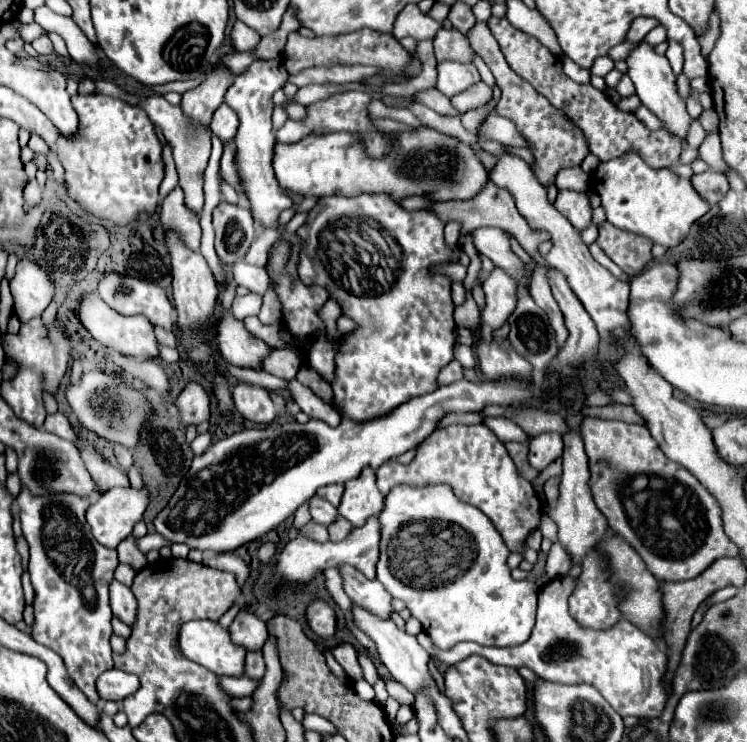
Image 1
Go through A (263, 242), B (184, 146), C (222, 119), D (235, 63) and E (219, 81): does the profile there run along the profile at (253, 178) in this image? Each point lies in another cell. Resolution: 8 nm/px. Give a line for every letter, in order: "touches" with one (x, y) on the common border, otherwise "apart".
A: touches (269, 228)
B: apart
C: touches (237, 118)
D: touches (245, 69)
E: touches (227, 89)

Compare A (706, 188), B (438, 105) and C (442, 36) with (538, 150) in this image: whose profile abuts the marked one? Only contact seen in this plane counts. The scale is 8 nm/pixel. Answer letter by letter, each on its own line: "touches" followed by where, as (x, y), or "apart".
A: apart
B: apart
C: touches (469, 44)

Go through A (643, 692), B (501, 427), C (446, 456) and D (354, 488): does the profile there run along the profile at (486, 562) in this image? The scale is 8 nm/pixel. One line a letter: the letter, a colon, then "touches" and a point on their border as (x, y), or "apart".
A: touches (484, 644)
B: apart
C: touches (462, 501)
D: touches (383, 505)

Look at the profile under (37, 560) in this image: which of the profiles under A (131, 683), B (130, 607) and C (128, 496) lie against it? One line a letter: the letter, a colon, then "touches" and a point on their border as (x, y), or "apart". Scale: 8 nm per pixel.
A: touches (96, 682)
B: touches (109, 598)
C: touches (92, 532)

